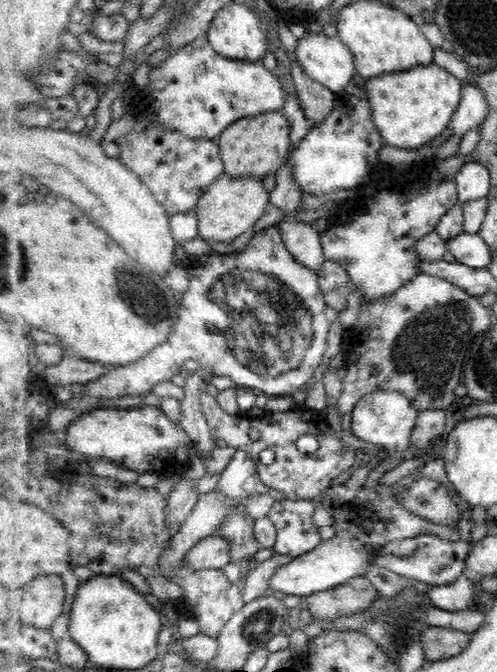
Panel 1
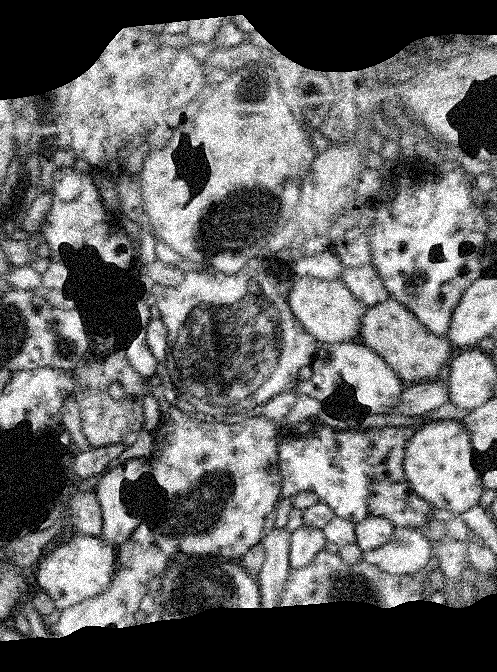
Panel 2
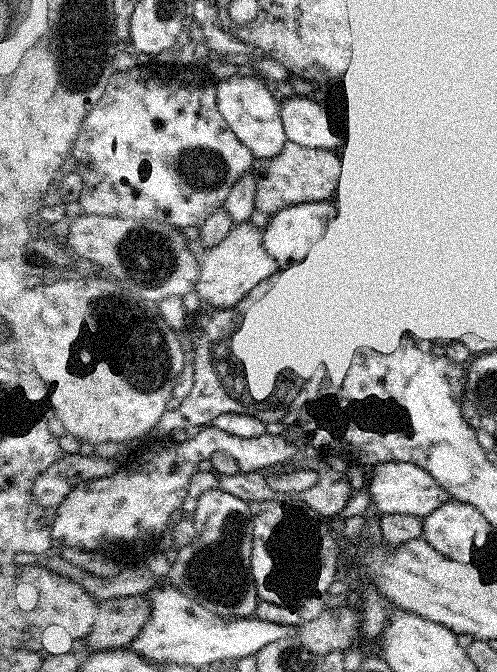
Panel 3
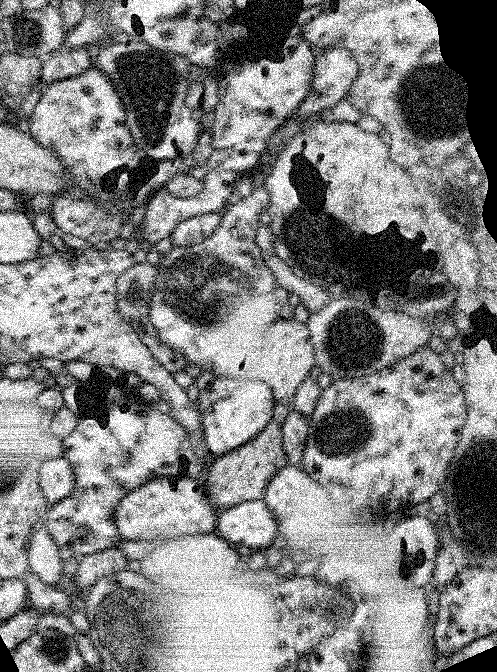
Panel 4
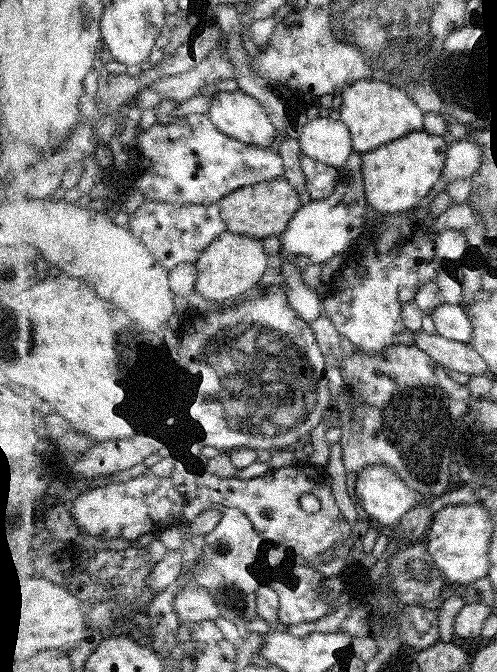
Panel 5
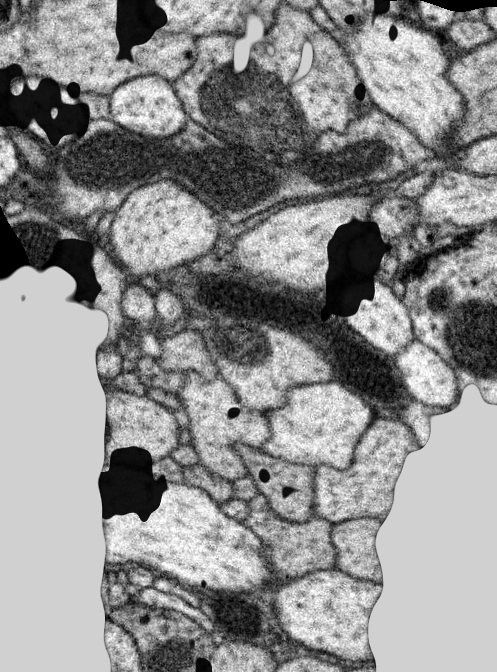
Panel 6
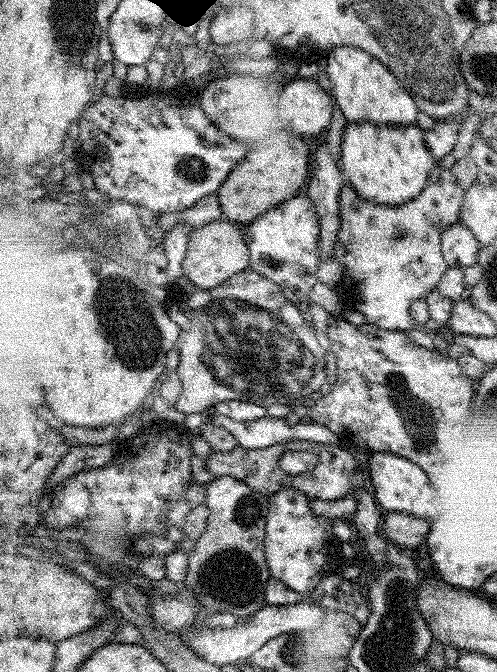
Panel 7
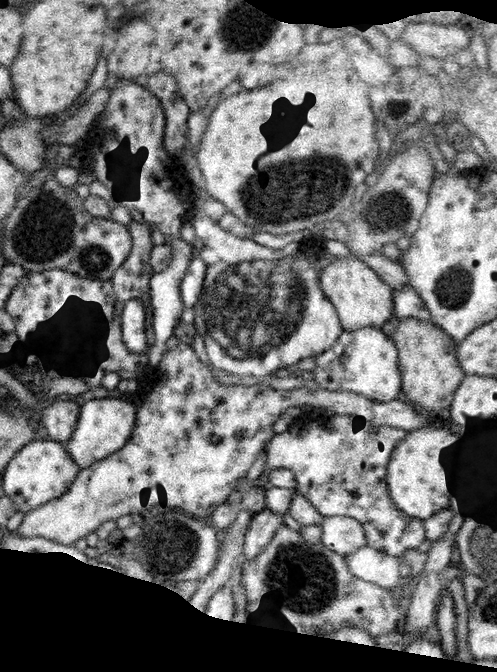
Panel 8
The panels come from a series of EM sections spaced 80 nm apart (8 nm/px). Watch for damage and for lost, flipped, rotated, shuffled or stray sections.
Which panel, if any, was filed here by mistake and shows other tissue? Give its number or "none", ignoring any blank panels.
6

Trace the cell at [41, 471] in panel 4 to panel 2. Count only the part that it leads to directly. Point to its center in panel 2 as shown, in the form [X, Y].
[371, 534]

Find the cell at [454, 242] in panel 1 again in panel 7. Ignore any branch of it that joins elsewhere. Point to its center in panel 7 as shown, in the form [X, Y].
[467, 321]

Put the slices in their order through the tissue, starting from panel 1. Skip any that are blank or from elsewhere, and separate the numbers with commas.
1, 5, 2, 7, 8, 3, 4

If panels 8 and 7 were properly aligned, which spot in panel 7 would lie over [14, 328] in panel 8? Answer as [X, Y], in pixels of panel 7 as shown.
[321, 582]

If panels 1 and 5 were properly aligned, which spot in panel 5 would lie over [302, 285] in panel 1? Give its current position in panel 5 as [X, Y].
[304, 343]

